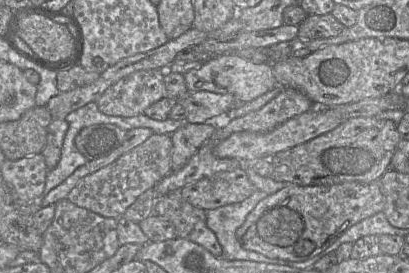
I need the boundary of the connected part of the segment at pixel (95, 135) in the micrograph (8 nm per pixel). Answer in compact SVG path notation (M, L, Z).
M94 124L77 134L75 146L90 161L110 155L121 146L126 134L126 130L114 124Z

